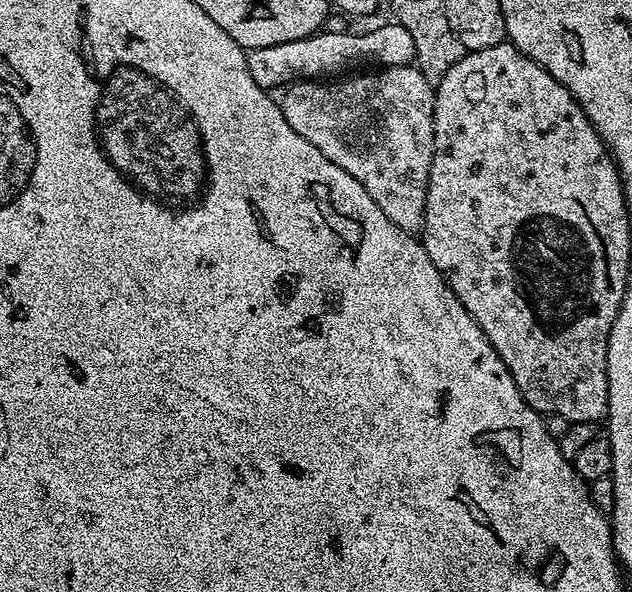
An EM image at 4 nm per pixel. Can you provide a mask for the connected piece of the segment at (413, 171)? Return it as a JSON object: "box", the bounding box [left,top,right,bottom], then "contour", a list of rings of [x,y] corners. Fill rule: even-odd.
{"box":[278,66,434,234],"contour":[[[415,66],[381,67],[372,71],[376,72],[368,72],[365,76],[332,78],[327,82],[293,82],[283,89],[284,97],[279,97],[278,103],[294,134],[302,134],[302,138],[306,138],[310,146],[326,154],[326,158],[330,158],[334,166],[342,166],[342,170],[346,170],[350,178],[358,178],[366,194],[370,194],[370,198],[378,202],[382,214],[386,214],[386,218],[390,218],[394,226],[416,234],[424,226],[430,162],[434,154],[434,84]]]}

